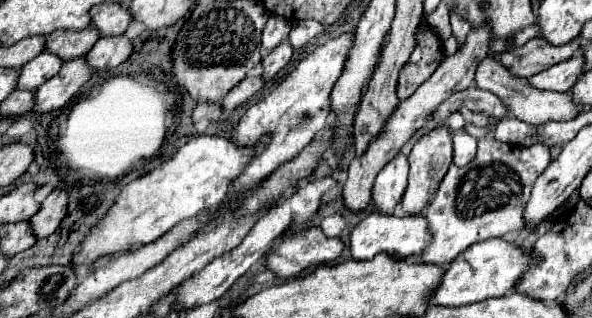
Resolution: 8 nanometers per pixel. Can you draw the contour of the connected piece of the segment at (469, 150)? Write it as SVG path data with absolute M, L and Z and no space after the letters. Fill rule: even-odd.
M465 128L453 130L453 162L455 164L463 166L471 162L471 158L475 156L475 150L477 150L477 140L469 136Z

